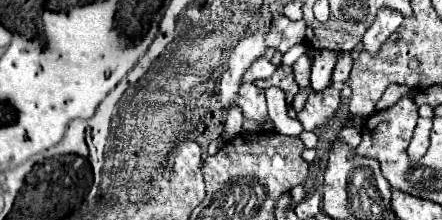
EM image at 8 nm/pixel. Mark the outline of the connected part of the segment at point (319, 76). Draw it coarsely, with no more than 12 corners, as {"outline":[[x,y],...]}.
{"outline":[[316,51],[312,63],[312,87],[322,91],[330,85],[334,51]]}

